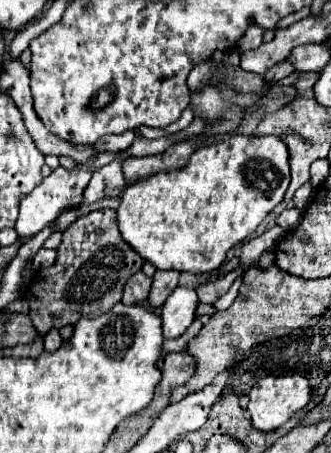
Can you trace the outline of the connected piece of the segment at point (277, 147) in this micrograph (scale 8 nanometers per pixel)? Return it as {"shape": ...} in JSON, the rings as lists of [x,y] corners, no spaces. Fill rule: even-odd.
{"shape":[[[229,135],[225,141],[217,141],[197,149],[185,169],[159,173],[129,185],[121,195],[117,209],[117,227],[123,241],[131,245],[145,261],[155,269],[173,269],[179,273],[209,273],[221,267],[227,251],[245,241],[259,223],[283,201],[289,187],[289,153],[287,145],[279,137],[245,137]]]}

